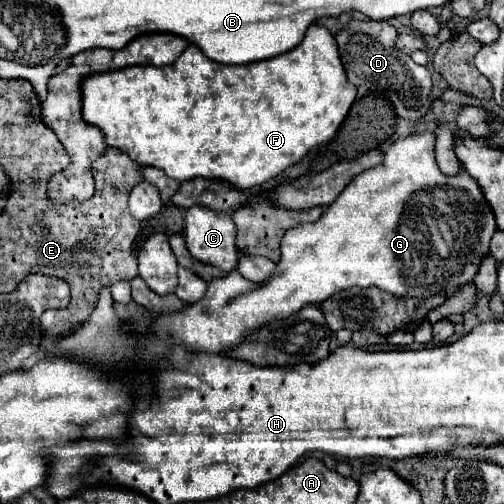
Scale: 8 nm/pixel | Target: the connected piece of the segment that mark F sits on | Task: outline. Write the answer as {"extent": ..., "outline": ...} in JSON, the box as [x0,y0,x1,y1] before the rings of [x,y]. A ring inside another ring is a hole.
{"extent":[82,23,358,191],"outline":[[[314,23],[314,25],[308,27],[304,41],[298,47],[294,47],[292,51],[286,51],[282,55],[276,55],[276,57],[270,57],[270,59],[264,59],[264,61],[256,61],[256,63],[250,63],[250,65],[222,65],[222,63],[214,63],[196,45],[188,45],[186,51],[174,63],[164,65],[164,67],[134,65],[134,67],[126,67],[126,69],[118,69],[118,71],[108,71],[108,73],[94,73],[82,85],[82,117],[88,123],[92,123],[92,125],[96,125],[96,127],[100,127],[104,131],[106,143],[110,147],[122,149],[138,165],[158,167],[158,169],[166,171],[166,175],[176,179],[176,181],[186,181],[186,179],[194,179],[194,177],[226,179],[234,187],[250,191],[254,187],[260,187],[266,181],[276,179],[290,165],[294,165],[302,157],[306,157],[310,149],[328,143],[334,137],[334,133],[338,131],[338,127],[344,121],[344,117],[348,115],[352,103],[356,101],[356,95],[358,95],[358,89],[346,77],[346,71],[344,71],[344,65],[342,65],[342,59],[340,59],[334,35],[326,27],[320,27],[320,25]]]}

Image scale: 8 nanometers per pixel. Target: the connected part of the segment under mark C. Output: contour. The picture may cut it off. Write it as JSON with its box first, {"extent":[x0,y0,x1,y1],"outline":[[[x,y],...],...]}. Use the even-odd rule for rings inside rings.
{"extent":[184,207,236,273],"outline":[[[190,207],[186,211],[186,229],[184,229],[184,239],[186,239],[186,247],[192,253],[194,259],[208,263],[212,267],[218,267],[220,271],[228,273],[236,267],[236,243],[234,243],[234,221],[230,217],[230,213],[222,213],[222,211],[212,211],[208,207]]]}

